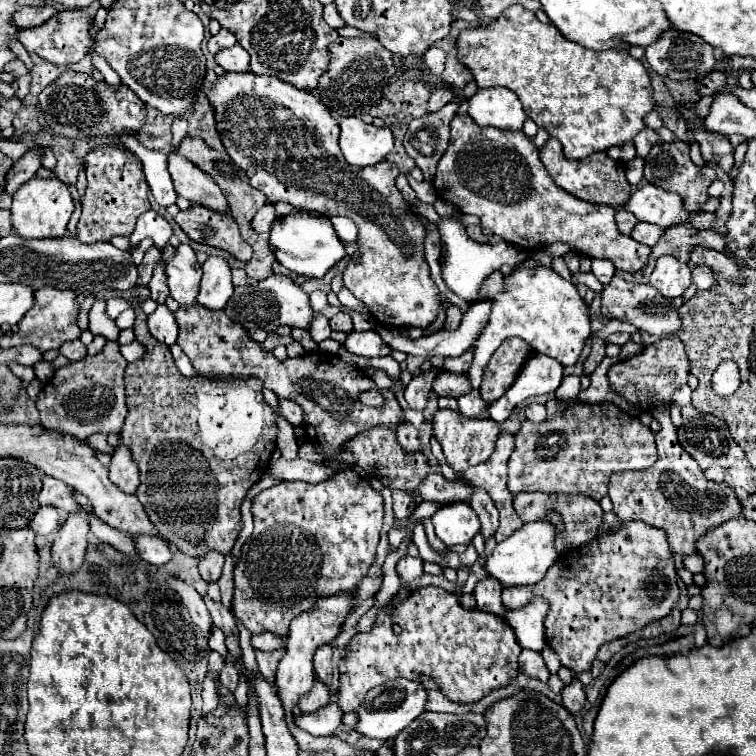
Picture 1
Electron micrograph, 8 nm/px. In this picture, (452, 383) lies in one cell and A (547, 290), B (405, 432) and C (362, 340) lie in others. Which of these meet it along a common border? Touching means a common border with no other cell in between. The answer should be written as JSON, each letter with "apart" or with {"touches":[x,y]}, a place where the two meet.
{"A":{"touches":[468,381]},"B":"apart","C":"apart"}

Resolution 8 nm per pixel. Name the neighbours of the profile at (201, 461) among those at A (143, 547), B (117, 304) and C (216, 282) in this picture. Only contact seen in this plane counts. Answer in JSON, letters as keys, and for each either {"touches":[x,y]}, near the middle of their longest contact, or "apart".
{"A":{"touches":[166,542]},"B":{"touches":[119,297]},"C":"apart"}

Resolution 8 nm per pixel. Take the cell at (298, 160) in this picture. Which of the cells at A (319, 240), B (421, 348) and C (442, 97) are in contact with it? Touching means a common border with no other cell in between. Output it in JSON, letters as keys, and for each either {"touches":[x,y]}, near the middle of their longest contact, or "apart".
{"A":{"touches":[312,212]},"B":{"touches":[388,326]},"C":"apart"}

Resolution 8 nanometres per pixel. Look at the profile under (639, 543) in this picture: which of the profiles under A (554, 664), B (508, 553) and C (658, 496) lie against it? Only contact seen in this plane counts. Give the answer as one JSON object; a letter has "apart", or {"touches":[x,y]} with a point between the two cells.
{"A":{"touches":[555,653]},"B":{"touches":[538,581]},"C":{"touches":[655,527]}}

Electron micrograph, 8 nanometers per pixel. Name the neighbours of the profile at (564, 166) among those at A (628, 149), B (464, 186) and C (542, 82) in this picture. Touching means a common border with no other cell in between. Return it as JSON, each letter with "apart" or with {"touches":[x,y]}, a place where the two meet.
{"A":{"touches":[613,158]},"B":{"touches":[567,191]},"C":{"touches":[573,159]}}

